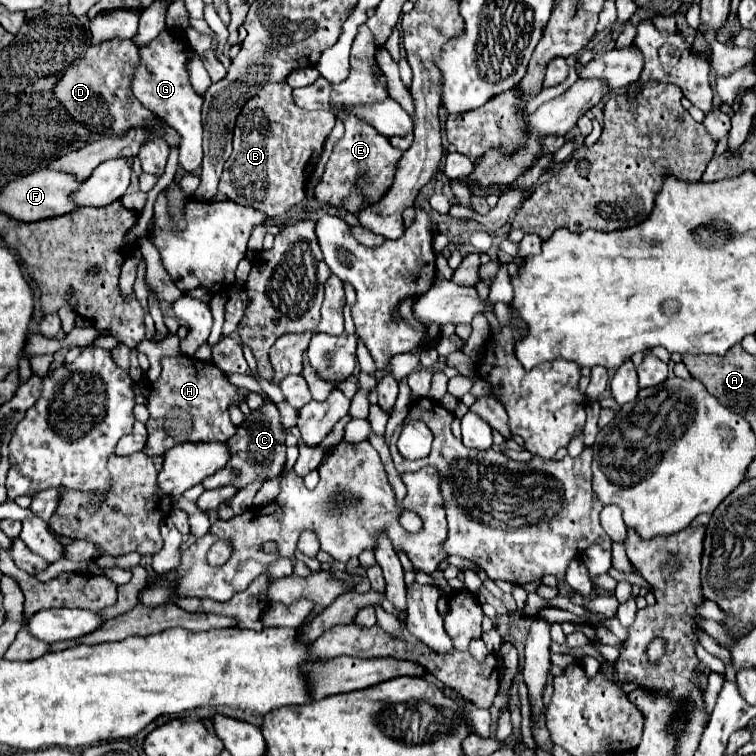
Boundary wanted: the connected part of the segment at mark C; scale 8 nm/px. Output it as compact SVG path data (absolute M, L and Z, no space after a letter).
M265 403L259 411L253 411L245 417L245 421L237 427L237 433L227 441L231 447L229 463L217 471L215 475L203 481L205 489L219 489L223 485L235 485L237 489L247 487L257 479L275 479L285 467L285 429L279 423L279 411L275 403Z

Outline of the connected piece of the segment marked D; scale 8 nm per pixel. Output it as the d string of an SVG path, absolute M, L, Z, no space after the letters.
M109 39L91 45L81 59L81 63L69 69L55 87L55 99L71 113L75 121L91 129L93 133L103 133L111 129L113 133L125 133L131 127L153 127L159 129L161 121L147 111L131 91L133 69L139 63L139 49L131 39Z

